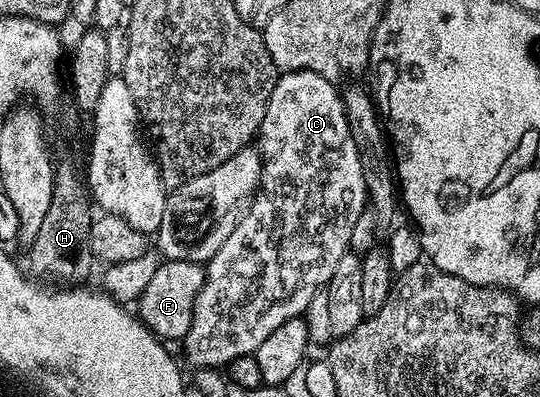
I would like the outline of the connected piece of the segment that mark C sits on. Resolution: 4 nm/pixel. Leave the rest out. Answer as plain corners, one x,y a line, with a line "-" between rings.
290,70
278,77
275,88
271,92
271,100
267,104
267,112
263,116
263,124
257,129
255,145
261,151
260,187
253,195
248,211
242,214
235,232
227,236
223,248
219,248
219,252
215,252
215,256
210,258
205,266
205,283
203,288
199,288
191,328
183,340
185,354
189,357
190,367
193,368
203,366
225,368
231,360
235,360
235,356
256,354
259,344
263,344
263,340
267,340
267,336
271,336
271,332
275,332
279,324
287,324
287,320
302,317
307,304
311,304
313,297
322,293
325,285
331,280
331,272
335,272
340,257
350,253
351,228
355,228
355,220
359,220
359,216
367,209
363,168
359,164
359,152
355,152
355,140
351,140
351,128
347,124
345,106
341,102
338,87
332,82
323,80
323,76
310,70

